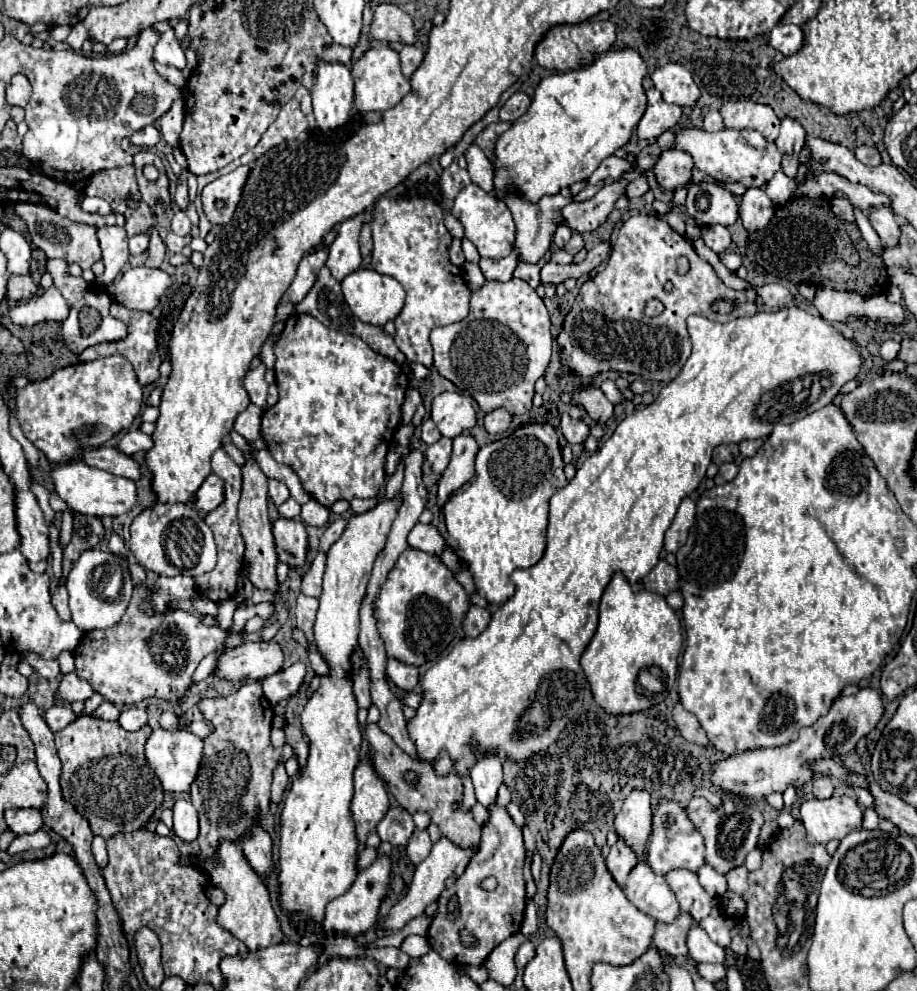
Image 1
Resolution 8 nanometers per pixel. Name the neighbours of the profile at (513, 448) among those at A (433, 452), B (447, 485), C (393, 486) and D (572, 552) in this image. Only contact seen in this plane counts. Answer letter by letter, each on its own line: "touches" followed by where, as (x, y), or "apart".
A: apart
B: touches (467, 481)
C: apart
D: touches (543, 551)

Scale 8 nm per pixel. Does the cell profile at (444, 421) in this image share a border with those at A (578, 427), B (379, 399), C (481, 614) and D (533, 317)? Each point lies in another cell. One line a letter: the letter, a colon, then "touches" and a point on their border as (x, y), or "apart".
A: apart
B: apart
C: apart
D: touches (465, 393)

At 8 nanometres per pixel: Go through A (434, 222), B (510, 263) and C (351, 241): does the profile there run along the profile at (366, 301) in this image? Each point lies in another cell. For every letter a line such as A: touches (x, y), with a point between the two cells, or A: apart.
A: touches (397, 282)
B: apart
C: touches (350, 272)

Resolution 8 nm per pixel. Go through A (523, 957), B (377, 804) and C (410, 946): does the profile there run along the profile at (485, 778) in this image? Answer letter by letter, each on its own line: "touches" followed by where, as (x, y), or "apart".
A: apart
B: apart
C: apart

